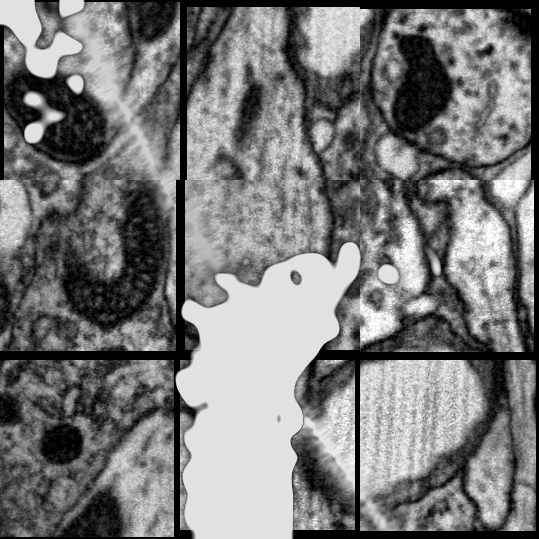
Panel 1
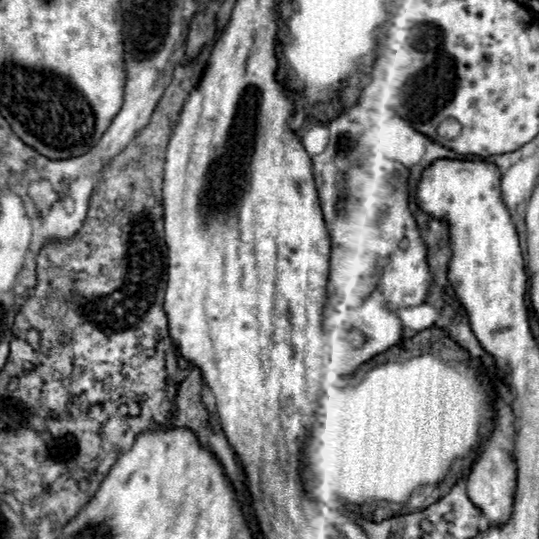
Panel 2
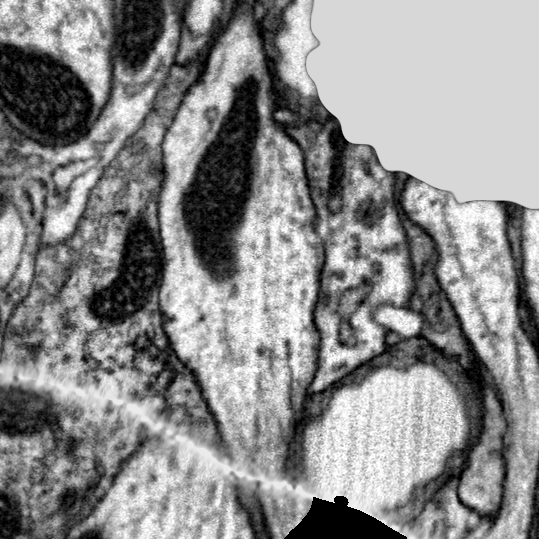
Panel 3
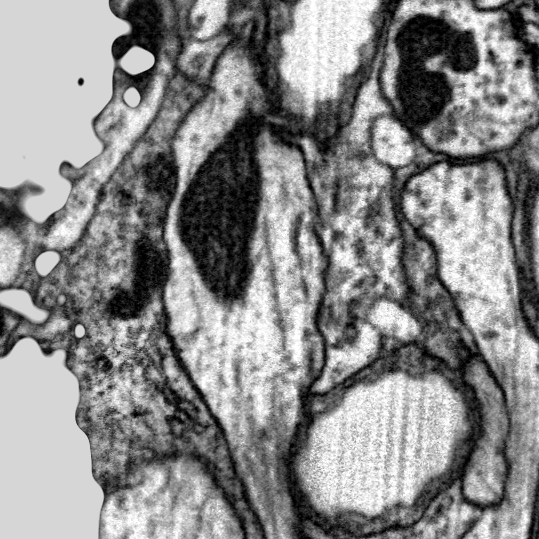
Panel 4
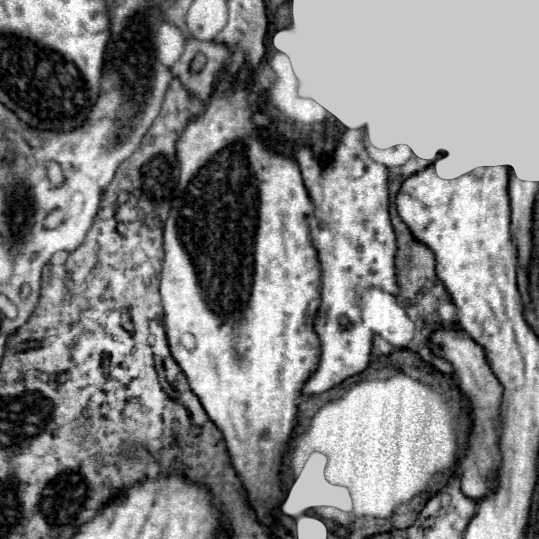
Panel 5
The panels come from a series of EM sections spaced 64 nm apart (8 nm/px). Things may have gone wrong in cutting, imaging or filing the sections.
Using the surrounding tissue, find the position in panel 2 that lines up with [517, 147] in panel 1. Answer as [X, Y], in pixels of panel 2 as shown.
[529, 137]

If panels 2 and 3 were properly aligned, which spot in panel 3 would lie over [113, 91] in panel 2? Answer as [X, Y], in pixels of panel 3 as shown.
[109, 83]

